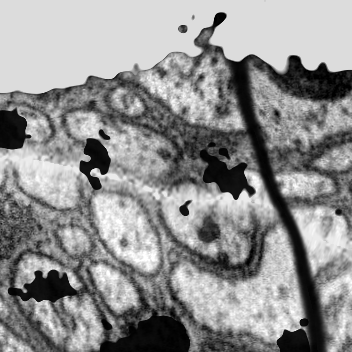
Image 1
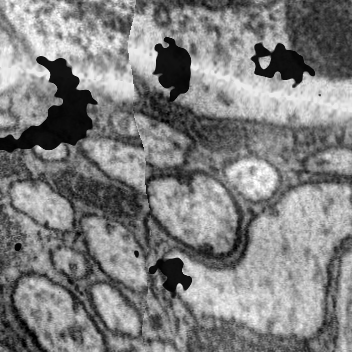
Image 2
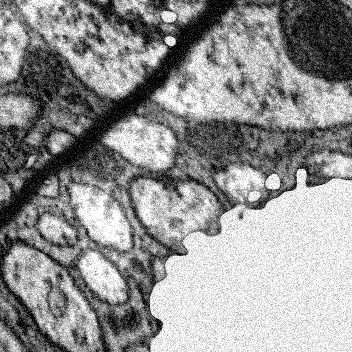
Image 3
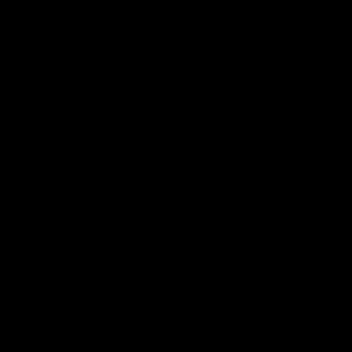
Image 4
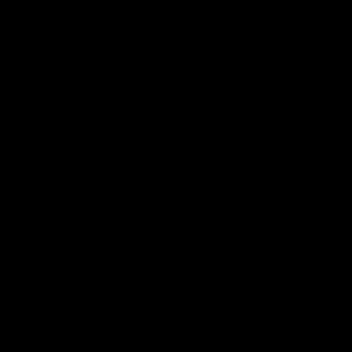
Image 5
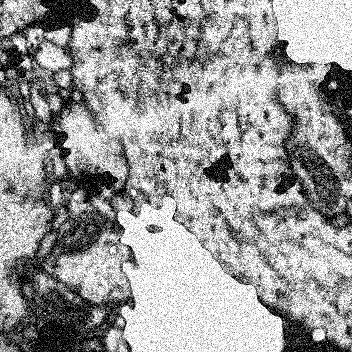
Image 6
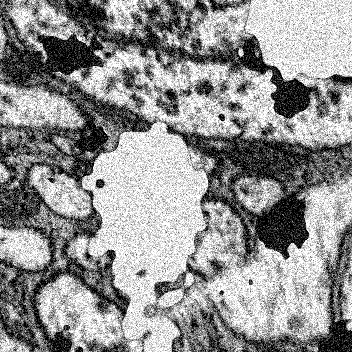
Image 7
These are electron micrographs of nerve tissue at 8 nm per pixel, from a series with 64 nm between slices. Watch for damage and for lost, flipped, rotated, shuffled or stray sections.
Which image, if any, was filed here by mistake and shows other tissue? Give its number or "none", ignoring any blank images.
6

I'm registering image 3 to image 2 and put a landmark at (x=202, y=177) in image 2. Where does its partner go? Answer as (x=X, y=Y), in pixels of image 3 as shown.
(x=185, y=182)

